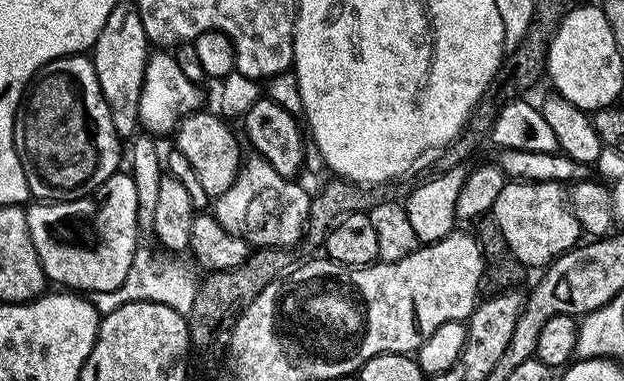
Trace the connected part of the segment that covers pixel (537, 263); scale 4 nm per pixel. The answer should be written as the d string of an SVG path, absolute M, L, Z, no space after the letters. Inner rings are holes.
M507 183L492 215L496 222L500 222L504 238L508 238L510 255L527 269L545 269L564 253L579 247L584 236L580 222L570 207L567 189L560 184Z

